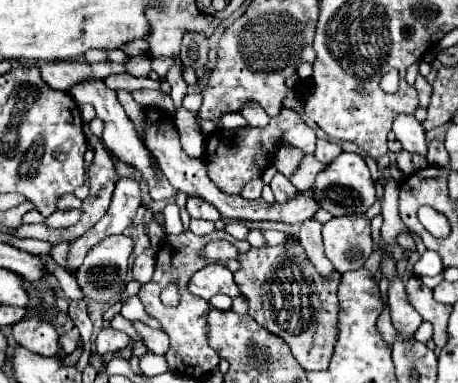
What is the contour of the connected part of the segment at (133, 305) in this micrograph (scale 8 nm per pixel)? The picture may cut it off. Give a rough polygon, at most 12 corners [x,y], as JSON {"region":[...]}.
{"region":[[137,296],[123,298],[121,316],[127,320],[159,328],[159,324],[145,314]]}

